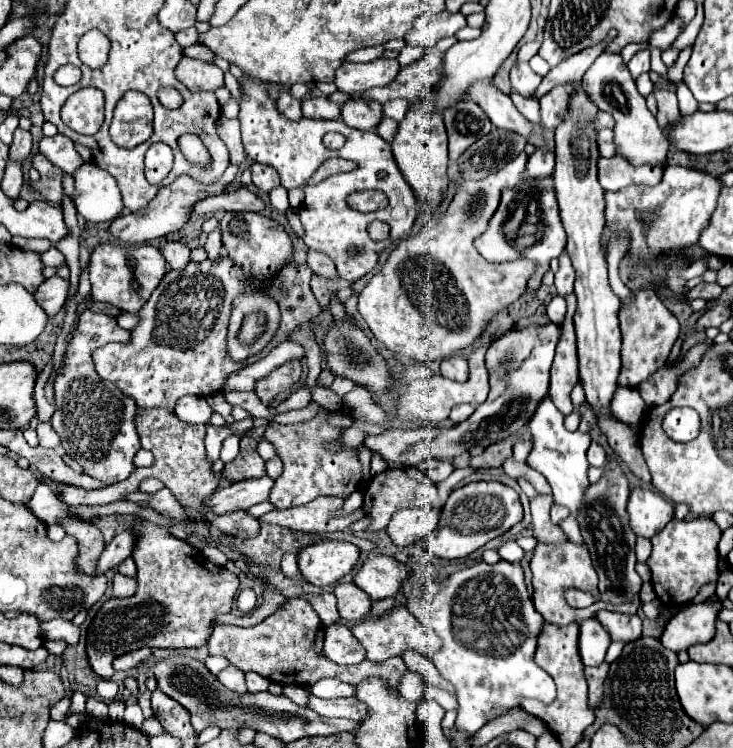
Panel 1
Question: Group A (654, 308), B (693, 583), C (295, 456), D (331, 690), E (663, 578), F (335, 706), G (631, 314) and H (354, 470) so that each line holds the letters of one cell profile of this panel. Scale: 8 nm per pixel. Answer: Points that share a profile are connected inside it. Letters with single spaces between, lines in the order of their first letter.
A G
B E
C H
D
F

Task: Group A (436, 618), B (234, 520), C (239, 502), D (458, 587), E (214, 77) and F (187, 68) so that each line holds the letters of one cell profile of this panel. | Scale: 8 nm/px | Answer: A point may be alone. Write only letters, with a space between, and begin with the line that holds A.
A D
B
C
E F

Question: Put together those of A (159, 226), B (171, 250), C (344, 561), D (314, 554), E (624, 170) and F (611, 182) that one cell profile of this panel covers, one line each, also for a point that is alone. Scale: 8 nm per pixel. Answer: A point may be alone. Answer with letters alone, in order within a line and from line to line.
A
B
C D
E F

